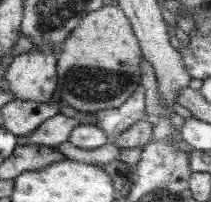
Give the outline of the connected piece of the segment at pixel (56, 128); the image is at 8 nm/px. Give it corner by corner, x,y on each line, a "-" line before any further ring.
60,113
43,120
31,134
23,135
18,144
40,144
41,146
56,147
61,142
68,140
71,130
81,126
79,120
66,118

